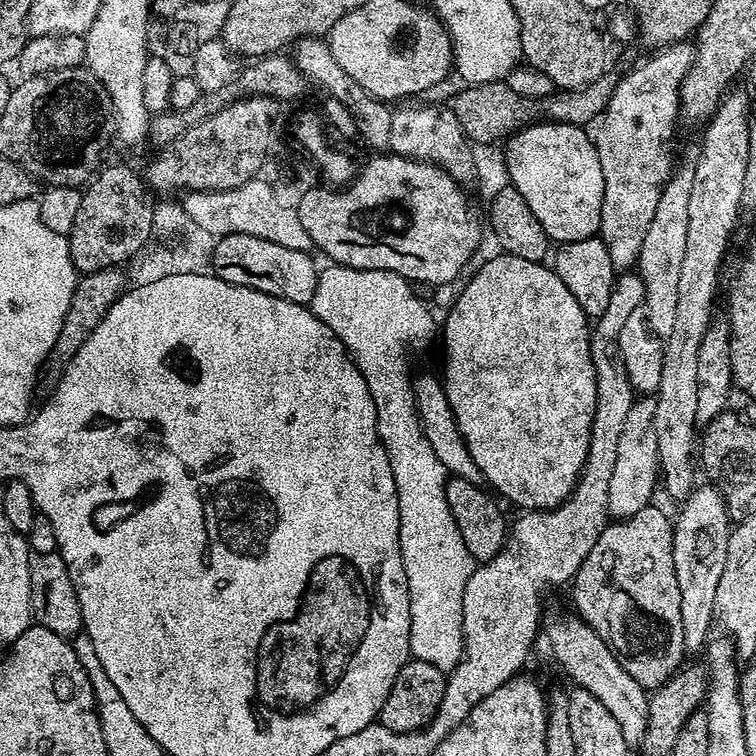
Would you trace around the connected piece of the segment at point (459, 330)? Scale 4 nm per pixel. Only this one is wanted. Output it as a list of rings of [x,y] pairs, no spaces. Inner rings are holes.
[[[499,254],[488,260],[468,281],[463,281],[464,289],[456,296],[448,317],[442,320],[442,336],[444,332],[444,376],[442,383],[444,393],[450,402],[450,410],[454,410],[454,418],[470,456],[480,470],[483,481],[501,497],[505,496],[520,510],[551,510],[563,504],[572,494],[576,482],[584,471],[584,463],[588,457],[590,446],[590,430],[594,422],[594,406],[596,405],[596,375],[594,362],[590,354],[590,318],[578,306],[574,294],[566,290],[562,278],[547,263],[539,260],[527,260],[517,256]]]

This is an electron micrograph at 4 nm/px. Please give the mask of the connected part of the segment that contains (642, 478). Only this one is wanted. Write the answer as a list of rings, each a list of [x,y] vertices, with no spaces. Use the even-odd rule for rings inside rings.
[[[644,394],[633,399],[630,411],[626,413],[626,422],[622,422],[622,434],[618,437],[618,458],[614,461],[614,471],[610,477],[609,513],[613,517],[623,518],[638,514],[638,510],[653,503],[652,495],[658,492],[658,477],[661,475],[658,458],[658,434],[654,434],[655,399]]]

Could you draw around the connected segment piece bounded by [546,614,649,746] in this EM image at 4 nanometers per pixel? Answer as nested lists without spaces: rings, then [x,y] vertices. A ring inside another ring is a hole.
[[[575,614],[556,616],[547,621],[548,644],[552,647],[552,656],[564,667],[564,672],[573,681],[575,687],[590,690],[610,714],[614,714],[614,722],[622,726],[622,738],[626,738],[629,746],[643,745],[644,735],[648,729],[649,693],[626,670],[622,670],[622,662],[608,648],[608,643],[595,632],[585,620]]]

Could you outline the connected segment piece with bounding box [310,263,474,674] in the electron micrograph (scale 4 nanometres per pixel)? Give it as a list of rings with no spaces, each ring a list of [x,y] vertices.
[[[329,263],[328,268],[321,267],[319,269],[320,277],[318,278],[318,286],[314,290],[314,298],[310,305],[312,313],[322,322],[326,322],[326,326],[330,326],[330,330],[334,330],[334,334],[342,342],[342,346],[348,351],[348,357],[351,358],[358,366],[358,370],[362,374],[362,378],[366,382],[366,386],[370,390],[370,394],[374,398],[374,406],[376,407],[376,429],[380,435],[382,446],[386,450],[386,454],[390,458],[390,470],[394,474],[394,486],[398,490],[398,518],[400,519],[400,553],[402,554],[402,566],[406,570],[406,582],[408,583],[408,597],[410,598],[410,653],[415,659],[422,662],[430,662],[430,666],[438,666],[438,670],[442,670],[445,674],[452,671],[458,666],[458,662],[464,658],[464,627],[462,626],[462,594],[466,590],[466,582],[470,578],[474,561],[470,550],[466,550],[466,542],[462,542],[462,534],[458,534],[458,526],[454,526],[454,514],[450,514],[450,502],[446,502],[446,486],[448,485],[450,476],[444,471],[442,462],[438,462],[438,454],[434,454],[434,449],[430,446],[430,442],[426,442],[426,434],[422,434],[422,425],[420,424],[420,416],[416,413],[416,399],[414,398],[414,390],[412,382],[413,373],[408,373],[408,348],[424,348],[432,340],[432,335],[437,335],[438,320],[432,317],[432,312],[426,305],[420,301],[420,296],[415,292],[417,289],[404,276],[394,274],[390,270],[358,270],[357,268],[347,268],[341,264]]]

